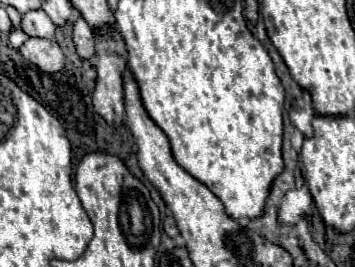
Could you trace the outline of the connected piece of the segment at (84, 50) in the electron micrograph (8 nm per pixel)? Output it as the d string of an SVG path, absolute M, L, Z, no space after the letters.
M82 17L74 23L72 39L80 59L90 59L94 55L94 31L88 27L88 23Z

